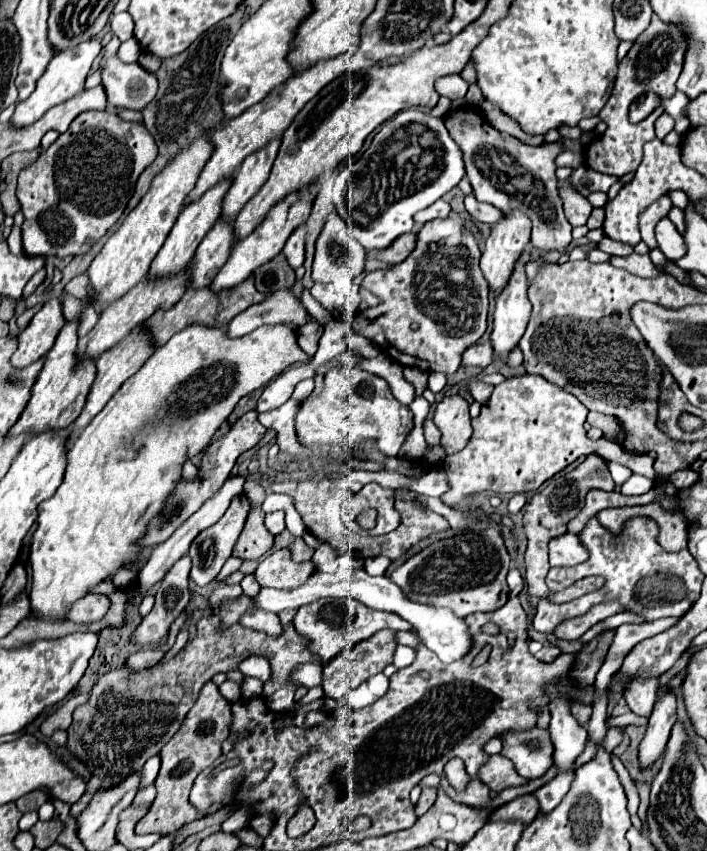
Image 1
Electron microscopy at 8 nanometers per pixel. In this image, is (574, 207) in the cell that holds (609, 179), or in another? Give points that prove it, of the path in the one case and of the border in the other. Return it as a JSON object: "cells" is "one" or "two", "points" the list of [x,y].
{"cells":"two","points":[[571,177],[571,182],[573,183],[573,186],[581,194],[583,194],[583,196],[587,197]]}

